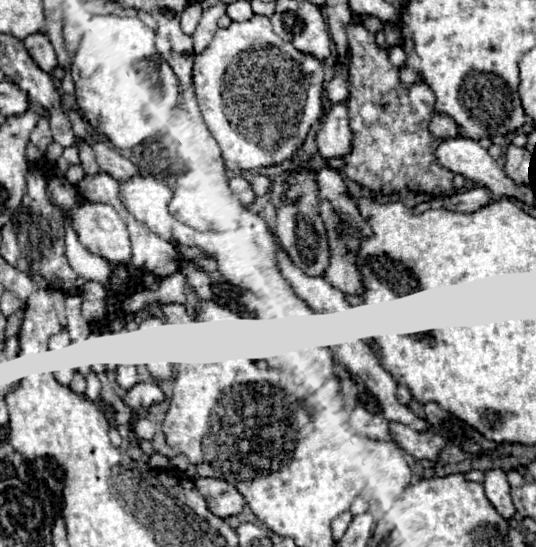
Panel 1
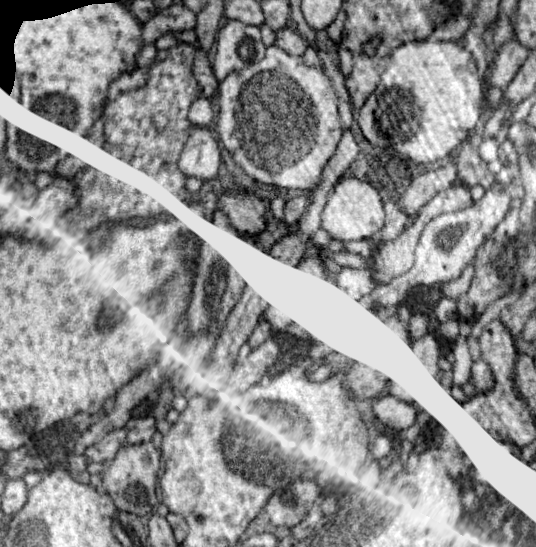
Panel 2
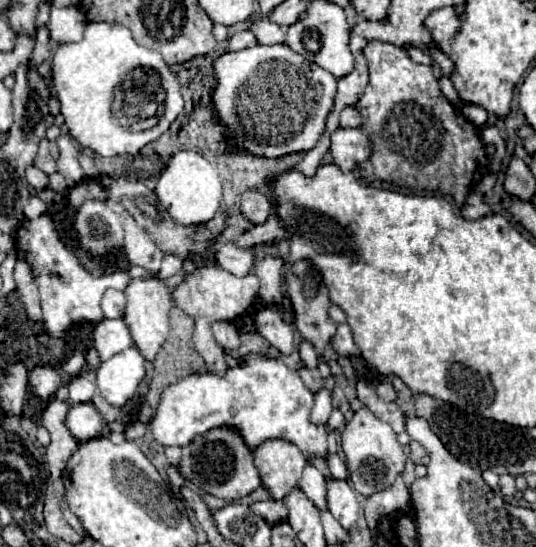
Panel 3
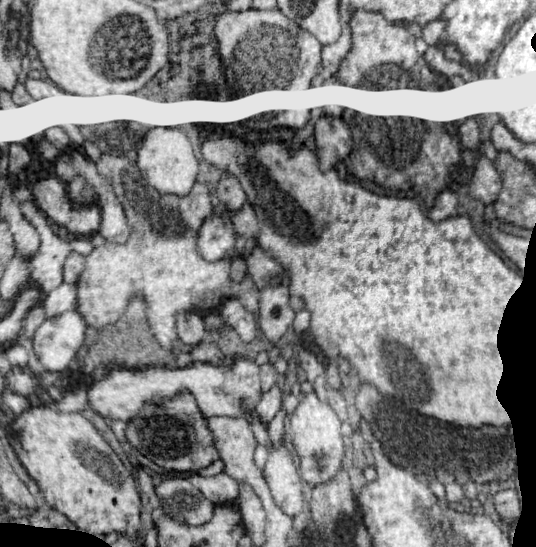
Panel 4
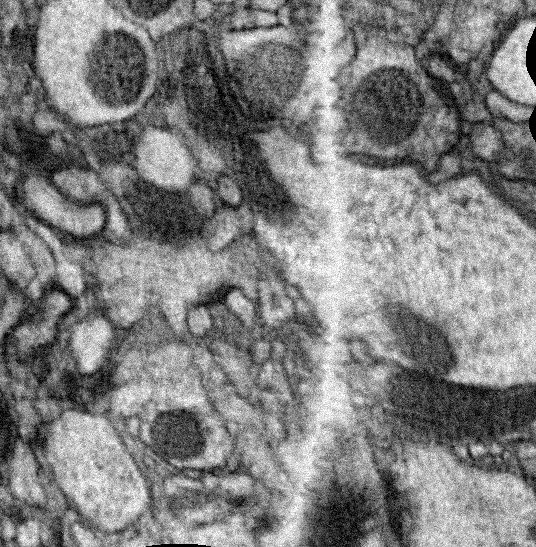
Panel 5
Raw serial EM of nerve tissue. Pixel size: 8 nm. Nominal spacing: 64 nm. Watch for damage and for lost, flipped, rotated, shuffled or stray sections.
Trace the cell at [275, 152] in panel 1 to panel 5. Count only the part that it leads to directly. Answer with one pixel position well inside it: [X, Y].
[272, 75]

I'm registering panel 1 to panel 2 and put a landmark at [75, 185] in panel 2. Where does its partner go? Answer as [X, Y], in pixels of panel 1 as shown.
[451, 145]

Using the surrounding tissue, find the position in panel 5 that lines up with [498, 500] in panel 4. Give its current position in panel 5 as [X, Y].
[521, 456]

